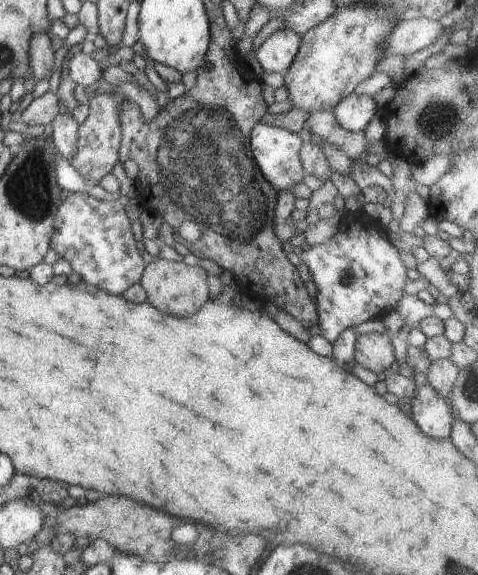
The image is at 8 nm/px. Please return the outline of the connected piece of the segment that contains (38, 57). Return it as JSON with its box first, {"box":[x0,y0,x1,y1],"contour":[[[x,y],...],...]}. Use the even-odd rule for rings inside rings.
{"box":[28,32,55,81],"contour":[[[36,32],[31,37],[28,59],[30,71],[36,81],[51,76],[55,51],[52,48],[51,37],[46,32]]]}

